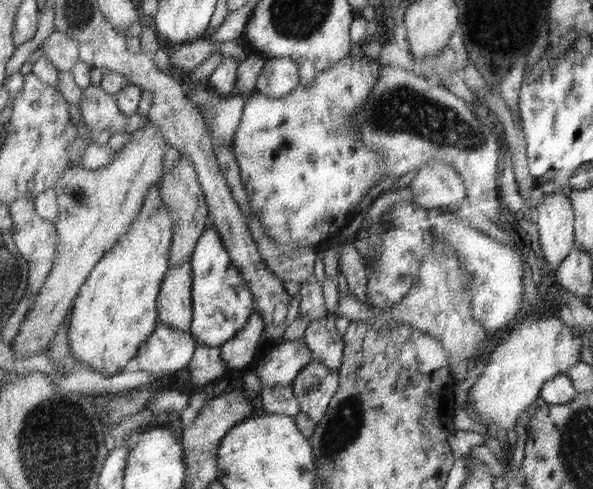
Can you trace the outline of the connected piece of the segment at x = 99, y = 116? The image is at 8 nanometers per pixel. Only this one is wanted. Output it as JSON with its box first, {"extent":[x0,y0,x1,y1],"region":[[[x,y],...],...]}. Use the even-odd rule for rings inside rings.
{"extent":[78,85,149,134],"region":[[[89,85],[83,89],[78,107],[81,110],[82,122],[86,124],[90,131],[110,131],[112,134],[124,133],[132,134],[145,127],[149,123],[149,116],[142,116],[136,113],[126,116],[118,105],[118,100],[114,94],[108,93],[102,86]]]}

